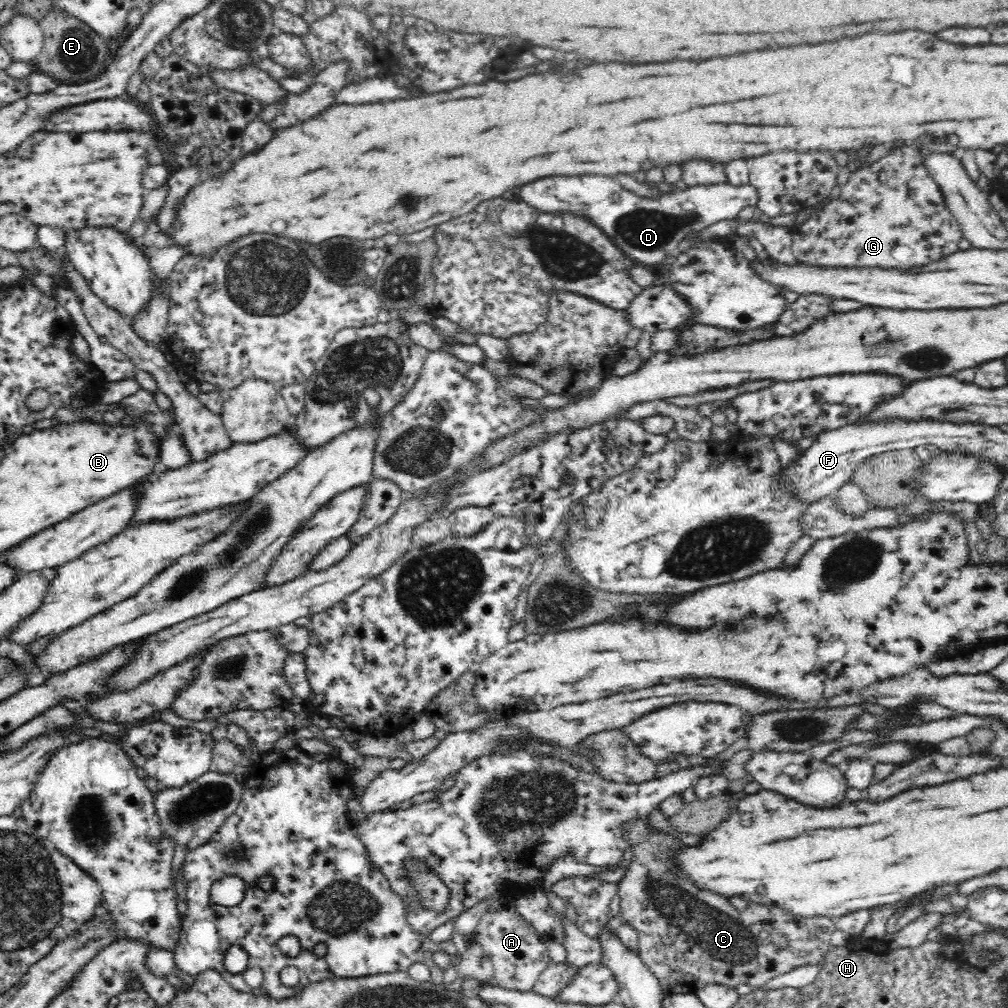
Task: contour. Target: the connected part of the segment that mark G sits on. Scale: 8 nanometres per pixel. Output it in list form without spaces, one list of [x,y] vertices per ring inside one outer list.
[[[896,148],[890,150],[884,158],[880,158],[872,164],[864,164],[851,174],[845,185],[841,186],[839,197],[828,201],[820,210],[813,212],[811,216],[801,225],[791,228],[792,252],[800,263],[808,263],[812,266],[824,267],[865,267],[878,269],[902,269],[908,270],[920,266],[926,266],[931,262],[939,261],[950,254],[959,251],[958,243],[963,237],[956,217],[945,205],[945,198],[939,189],[938,183],[929,174],[924,163],[923,151],[914,148]]]

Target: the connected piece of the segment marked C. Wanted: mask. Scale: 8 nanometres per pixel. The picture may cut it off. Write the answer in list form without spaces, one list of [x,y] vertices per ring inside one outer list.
[[[646,817],[638,818],[636,822],[628,822],[624,826],[624,839],[628,840],[634,856],[626,868],[626,875],[619,883],[621,920],[636,929],[639,938],[637,954],[644,965],[654,973],[666,994],[696,995],[702,986],[716,983],[728,987],[736,987],[738,984],[748,984],[752,988],[764,986],[772,978],[799,966],[822,963],[832,948],[830,937],[837,929],[834,919],[794,916],[782,912],[782,908],[778,906],[754,906],[738,910],[730,904],[728,898],[712,894],[708,890],[700,890],[688,878],[674,876],[670,872],[670,858],[676,848],[682,848],[682,842],[664,831],[653,830]]]

